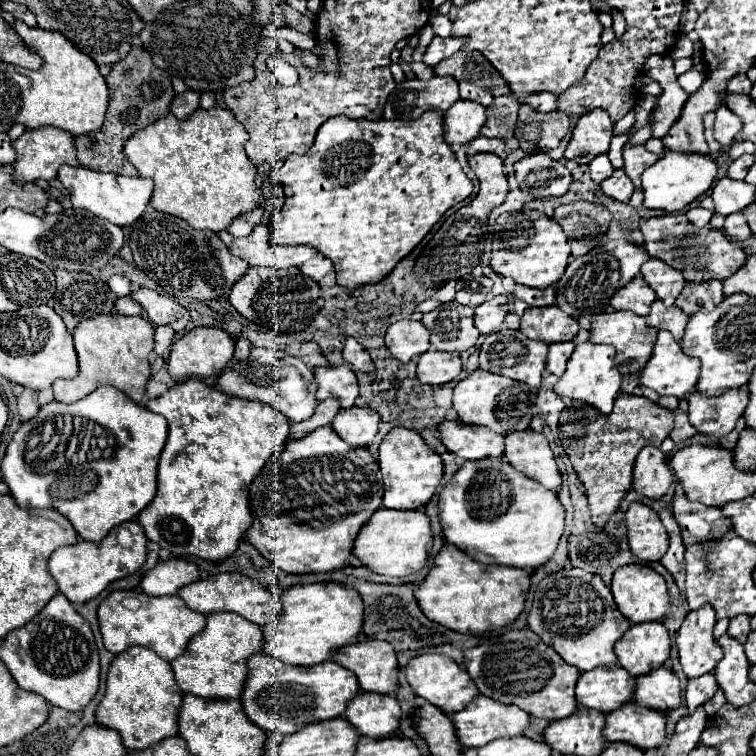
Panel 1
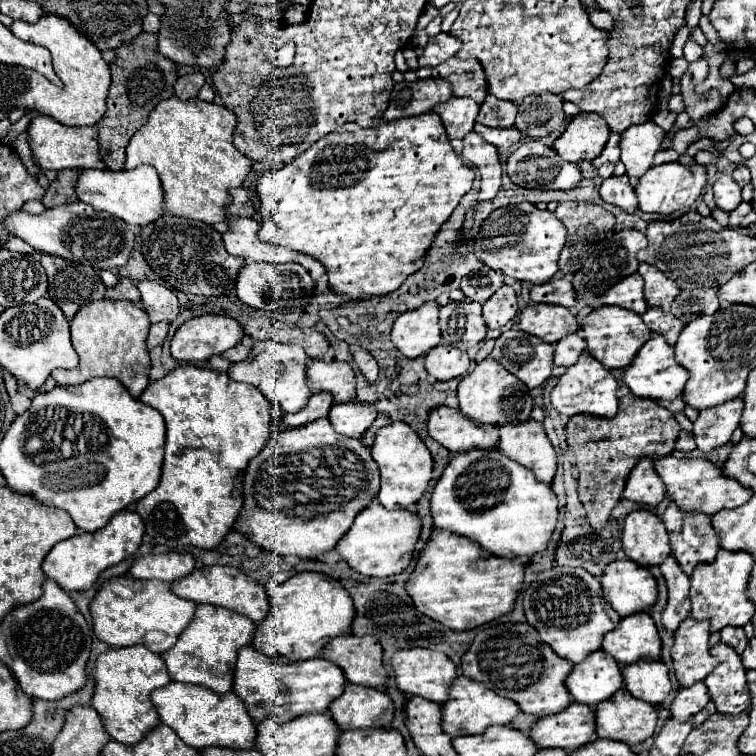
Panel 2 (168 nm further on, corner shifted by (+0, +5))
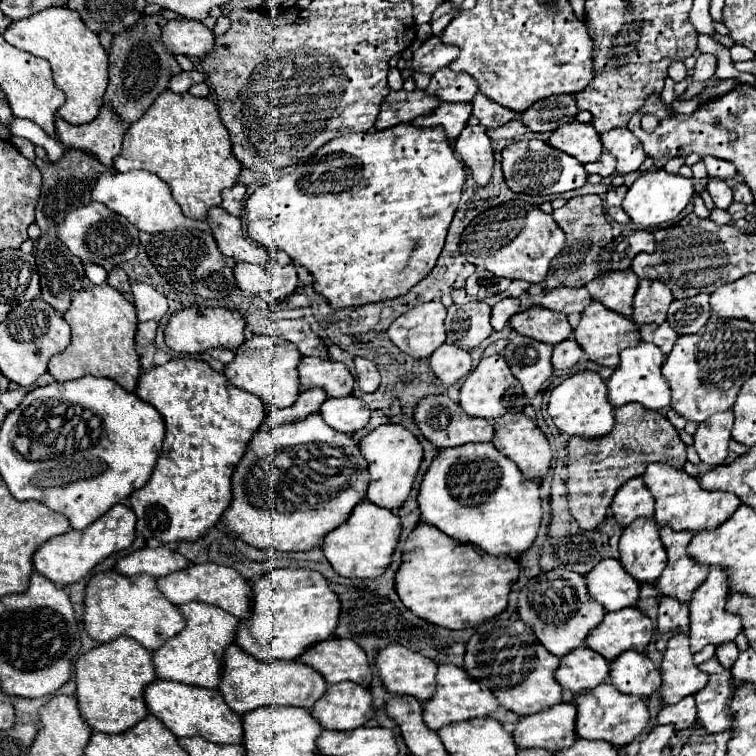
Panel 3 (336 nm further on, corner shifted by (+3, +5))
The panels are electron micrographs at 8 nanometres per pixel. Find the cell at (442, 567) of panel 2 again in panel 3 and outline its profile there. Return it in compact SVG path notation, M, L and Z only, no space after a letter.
M417 523L403 545L403 561L395 577L397 595L411 613L445 629L465 629L493 619L507 607L519 563L507 555L487 555L473 545L457 543L433 525Z

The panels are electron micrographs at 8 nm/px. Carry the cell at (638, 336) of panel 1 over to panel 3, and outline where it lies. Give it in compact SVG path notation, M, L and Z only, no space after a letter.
M593 301L591 305L587 305L587 309L583 309L579 327L573 331L573 339L585 351L585 355L587 355L589 361L613 369L613 367L619 365L619 351L625 349L625 347L637 345L641 341L641 335L637 331L637 325L631 319L627 319L627 317L623 317L623 315L607 309L605 305Z

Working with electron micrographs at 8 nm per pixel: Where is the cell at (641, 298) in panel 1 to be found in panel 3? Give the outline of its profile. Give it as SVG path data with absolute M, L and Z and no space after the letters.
M619 271L619 273L601 273L597 275L589 285L589 293L595 301L603 303L607 309L621 313L625 317L631 317L633 313L633 297L637 291L639 277L631 271Z

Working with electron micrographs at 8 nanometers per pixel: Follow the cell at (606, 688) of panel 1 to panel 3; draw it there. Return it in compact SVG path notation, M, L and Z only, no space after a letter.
M577 647L561 657L559 669L555 671L557 683L573 695L589 691L609 677L609 661L589 647Z

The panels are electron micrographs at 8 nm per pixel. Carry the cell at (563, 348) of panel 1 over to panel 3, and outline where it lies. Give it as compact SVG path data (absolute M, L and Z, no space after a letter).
M567 339L567 341L559 343L559 345L555 345L555 349L553 349L553 367L557 371L571 369L581 359L583 359L583 349L573 339Z

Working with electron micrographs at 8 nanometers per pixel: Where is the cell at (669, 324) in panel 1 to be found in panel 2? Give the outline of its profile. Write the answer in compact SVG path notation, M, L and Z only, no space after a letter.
M648 307L648 311L642 315L642 319L644 319L644 323L646 323L654 333L664 335L664 339L666 339L670 345L676 343L680 331L682 331L682 327L684 327L684 323L682 323L678 317L674 317L672 313L658 311L656 307Z

